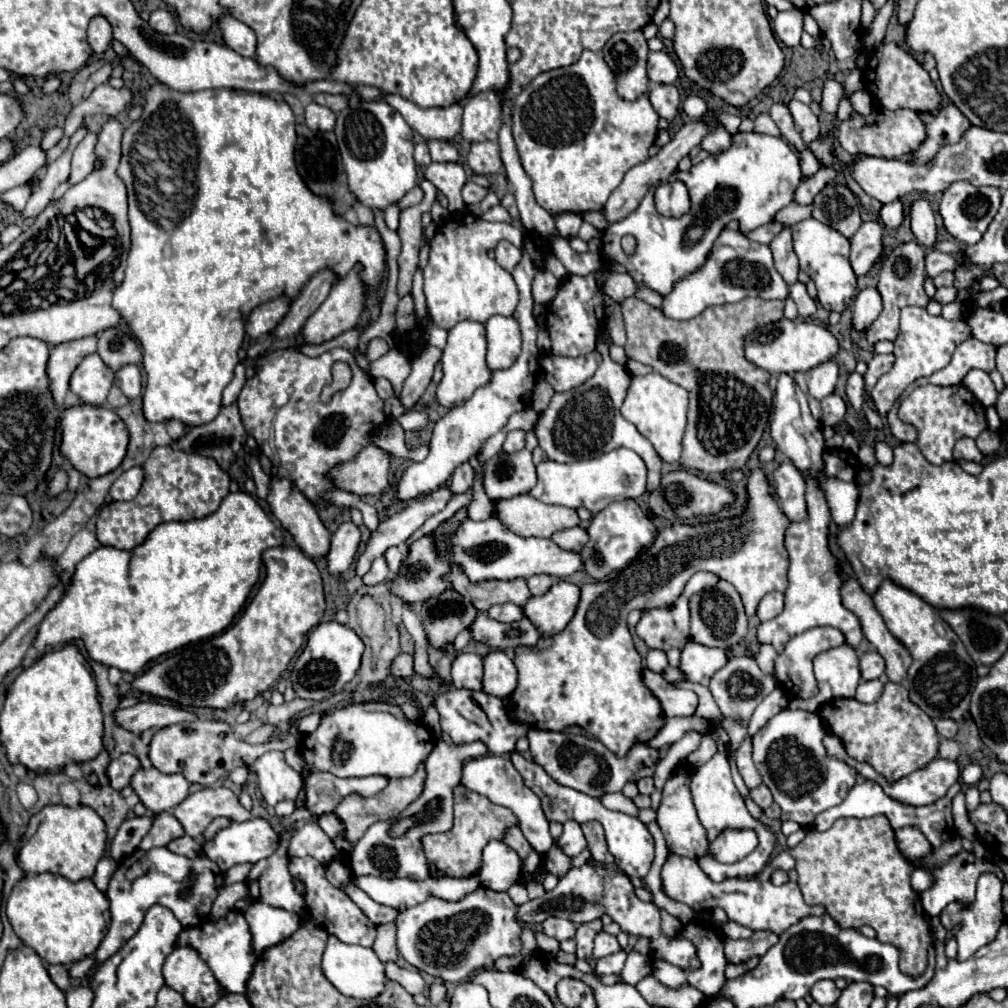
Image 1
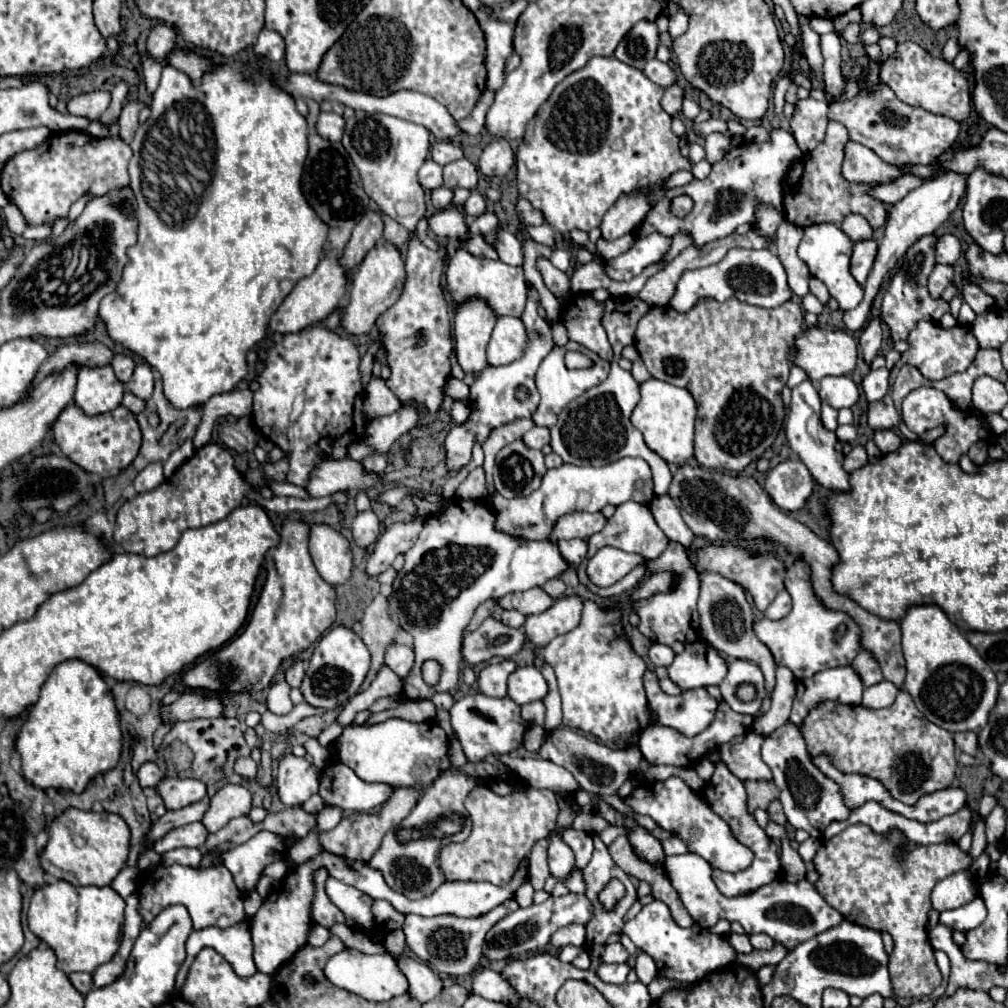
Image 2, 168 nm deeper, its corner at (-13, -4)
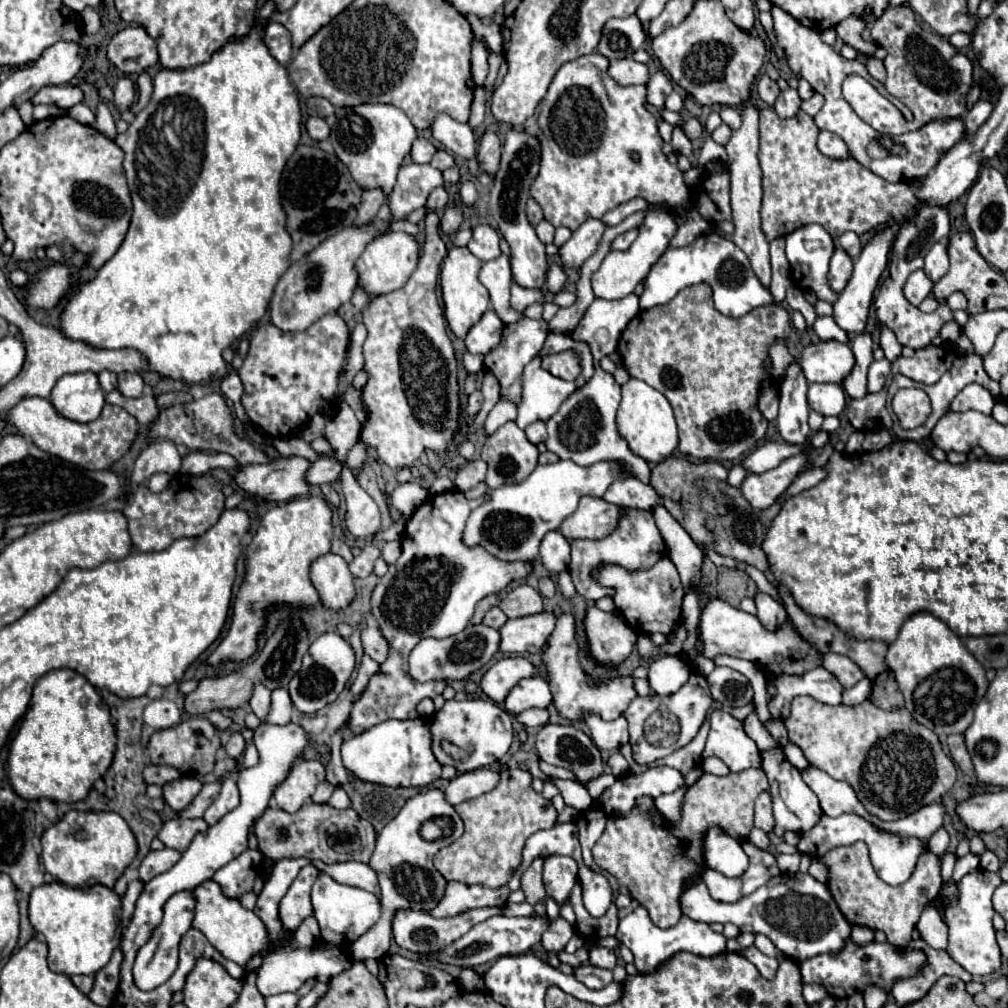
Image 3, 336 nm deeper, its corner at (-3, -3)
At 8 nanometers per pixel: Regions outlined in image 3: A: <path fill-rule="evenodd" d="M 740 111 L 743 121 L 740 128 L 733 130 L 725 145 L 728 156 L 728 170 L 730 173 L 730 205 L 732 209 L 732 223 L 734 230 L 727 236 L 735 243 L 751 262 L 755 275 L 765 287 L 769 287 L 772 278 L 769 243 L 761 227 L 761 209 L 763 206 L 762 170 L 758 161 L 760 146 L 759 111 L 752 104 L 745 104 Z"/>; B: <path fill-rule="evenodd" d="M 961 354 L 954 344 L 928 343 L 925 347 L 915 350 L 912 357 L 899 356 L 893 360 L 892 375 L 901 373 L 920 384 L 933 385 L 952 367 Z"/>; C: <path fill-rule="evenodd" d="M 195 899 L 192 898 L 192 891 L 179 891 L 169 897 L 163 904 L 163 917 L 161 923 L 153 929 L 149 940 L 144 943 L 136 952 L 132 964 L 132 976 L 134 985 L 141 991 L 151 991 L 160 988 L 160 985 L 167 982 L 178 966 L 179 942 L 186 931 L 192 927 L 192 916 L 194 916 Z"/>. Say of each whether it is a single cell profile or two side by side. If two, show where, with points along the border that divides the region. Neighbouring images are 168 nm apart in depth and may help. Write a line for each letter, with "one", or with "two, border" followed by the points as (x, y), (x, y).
A: one
B: one
C: one

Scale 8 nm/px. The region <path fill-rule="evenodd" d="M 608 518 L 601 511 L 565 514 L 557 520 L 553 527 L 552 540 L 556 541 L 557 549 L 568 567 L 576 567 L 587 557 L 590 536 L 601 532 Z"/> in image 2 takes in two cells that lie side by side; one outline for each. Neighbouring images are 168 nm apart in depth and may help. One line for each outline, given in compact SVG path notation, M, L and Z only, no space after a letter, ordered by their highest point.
M576 511L565 514L557 520L553 527L552 540L569 540L572 538L580 538L580 540L588 540L593 534L601 532L608 518L601 511L599 512L580 512Z
M580 538L556 541L557 549L561 553L563 560L567 562L568 567L576 567L585 557L587 557L588 544Z

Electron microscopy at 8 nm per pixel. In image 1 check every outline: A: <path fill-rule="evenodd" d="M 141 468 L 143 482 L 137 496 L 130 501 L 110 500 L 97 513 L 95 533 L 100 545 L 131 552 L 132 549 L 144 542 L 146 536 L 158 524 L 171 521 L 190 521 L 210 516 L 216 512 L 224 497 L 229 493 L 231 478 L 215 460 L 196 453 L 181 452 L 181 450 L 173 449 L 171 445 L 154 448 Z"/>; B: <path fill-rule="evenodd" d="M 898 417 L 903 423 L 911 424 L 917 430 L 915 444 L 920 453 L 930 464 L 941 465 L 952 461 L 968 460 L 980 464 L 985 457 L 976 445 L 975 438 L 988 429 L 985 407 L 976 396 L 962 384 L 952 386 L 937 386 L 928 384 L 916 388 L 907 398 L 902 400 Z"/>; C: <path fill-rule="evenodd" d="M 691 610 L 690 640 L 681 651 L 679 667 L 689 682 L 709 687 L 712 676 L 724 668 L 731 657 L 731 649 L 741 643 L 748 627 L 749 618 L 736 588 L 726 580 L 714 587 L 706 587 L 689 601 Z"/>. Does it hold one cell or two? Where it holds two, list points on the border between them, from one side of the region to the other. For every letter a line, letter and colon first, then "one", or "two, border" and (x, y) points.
A: one
B: two, border (974, 439), (972, 437), (961, 437), (953, 446), (953, 460)
C: two, border (690, 640), (709, 646), (731, 648)

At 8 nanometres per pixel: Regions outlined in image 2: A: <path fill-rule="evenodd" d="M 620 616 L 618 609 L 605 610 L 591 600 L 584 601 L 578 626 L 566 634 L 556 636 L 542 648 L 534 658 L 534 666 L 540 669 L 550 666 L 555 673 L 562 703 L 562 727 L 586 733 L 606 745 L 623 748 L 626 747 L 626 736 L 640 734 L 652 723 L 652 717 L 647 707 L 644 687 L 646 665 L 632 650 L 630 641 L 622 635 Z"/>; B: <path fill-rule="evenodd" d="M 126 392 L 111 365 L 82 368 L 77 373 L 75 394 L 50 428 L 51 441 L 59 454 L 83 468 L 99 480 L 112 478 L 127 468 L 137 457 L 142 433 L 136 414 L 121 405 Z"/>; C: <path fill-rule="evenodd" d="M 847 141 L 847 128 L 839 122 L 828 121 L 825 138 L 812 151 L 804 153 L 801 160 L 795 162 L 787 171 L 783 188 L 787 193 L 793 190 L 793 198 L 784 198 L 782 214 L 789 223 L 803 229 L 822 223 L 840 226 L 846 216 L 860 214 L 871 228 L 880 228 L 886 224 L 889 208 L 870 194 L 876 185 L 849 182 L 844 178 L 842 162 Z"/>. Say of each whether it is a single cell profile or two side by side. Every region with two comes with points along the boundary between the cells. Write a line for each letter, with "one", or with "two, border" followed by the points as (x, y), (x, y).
A: one
B: two, border (71, 401), (89, 416), (109, 411), (120, 405)
C: one

